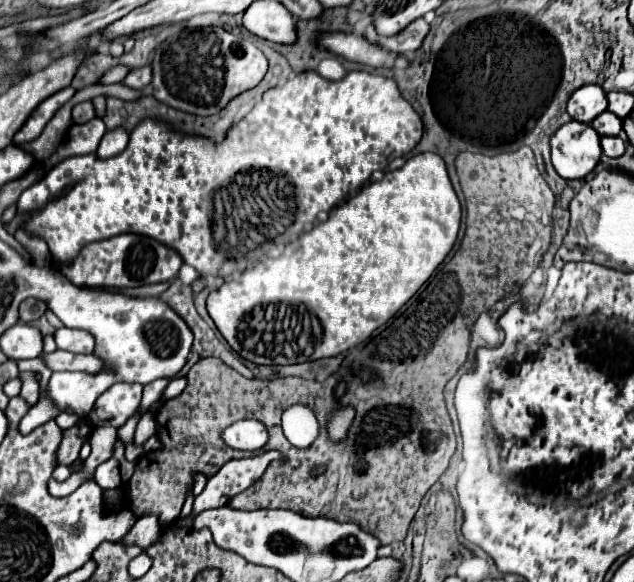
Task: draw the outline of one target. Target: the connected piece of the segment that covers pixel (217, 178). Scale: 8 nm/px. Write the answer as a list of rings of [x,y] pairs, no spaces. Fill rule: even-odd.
[[[306,71],[306,73],[300,73],[300,75],[292,77],[292,79],[288,79],[284,85],[278,85],[278,87],[266,91],[266,95],[254,105],[254,109],[236,127],[232,127],[220,143],[212,143],[212,141],[206,141],[202,137],[186,137],[186,135],[180,135],[180,133],[172,133],[172,131],[166,129],[166,125],[156,123],[152,119],[146,119],[144,123],[140,123],[132,131],[130,145],[120,155],[110,157],[110,159],[98,159],[96,155],[78,155],[78,157],[70,157],[70,159],[58,163],[38,183],[28,187],[20,195],[20,199],[18,199],[18,213],[30,213],[32,215],[30,221],[24,223],[22,227],[28,233],[46,239],[46,243],[50,247],[50,253],[60,263],[70,263],[80,253],[80,249],[86,243],[108,239],[112,235],[120,235],[120,233],[132,231],[132,233],[148,235],[148,237],[152,237],[152,239],[156,239],[156,241],[176,249],[182,255],[184,263],[192,265],[200,275],[222,275],[222,271],[224,269],[232,269],[232,265],[234,265],[234,269],[236,269],[236,265],[248,265],[258,253],[264,255],[272,245],[288,243],[288,241],[296,239],[304,231],[306,223],[314,223],[316,221],[318,213],[330,211],[340,199],[344,199],[350,193],[350,189],[352,191],[360,189],[362,183],[368,181],[374,171],[384,171],[388,161],[392,161],[394,157],[402,157],[402,155],[410,153],[416,147],[416,143],[420,141],[420,137],[422,137],[422,121],[420,121],[418,113],[412,109],[412,105],[400,95],[398,85],[396,85],[394,79],[382,77],[382,75],[374,75],[374,73],[366,73],[366,71],[352,71],[352,73],[348,73],[344,77],[344,81],[326,81],[318,73]],[[70,183],[74,183],[74,187],[64,197],[54,199]],[[210,193],[214,193],[214,211],[212,211],[212,221],[206,221],[206,217],[210,217]]]

